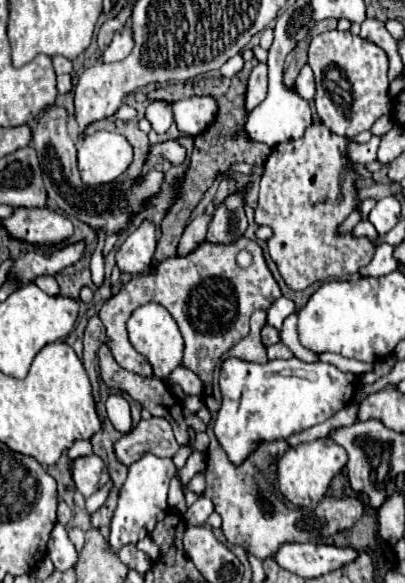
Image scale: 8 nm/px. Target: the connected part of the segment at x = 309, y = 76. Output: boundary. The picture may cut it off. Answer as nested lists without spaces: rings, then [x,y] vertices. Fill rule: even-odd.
[[[308,64],[300,70],[294,88],[304,100],[312,100],[314,98],[314,94],[316,94],[316,90],[314,90],[314,74],[312,74],[312,68]]]

